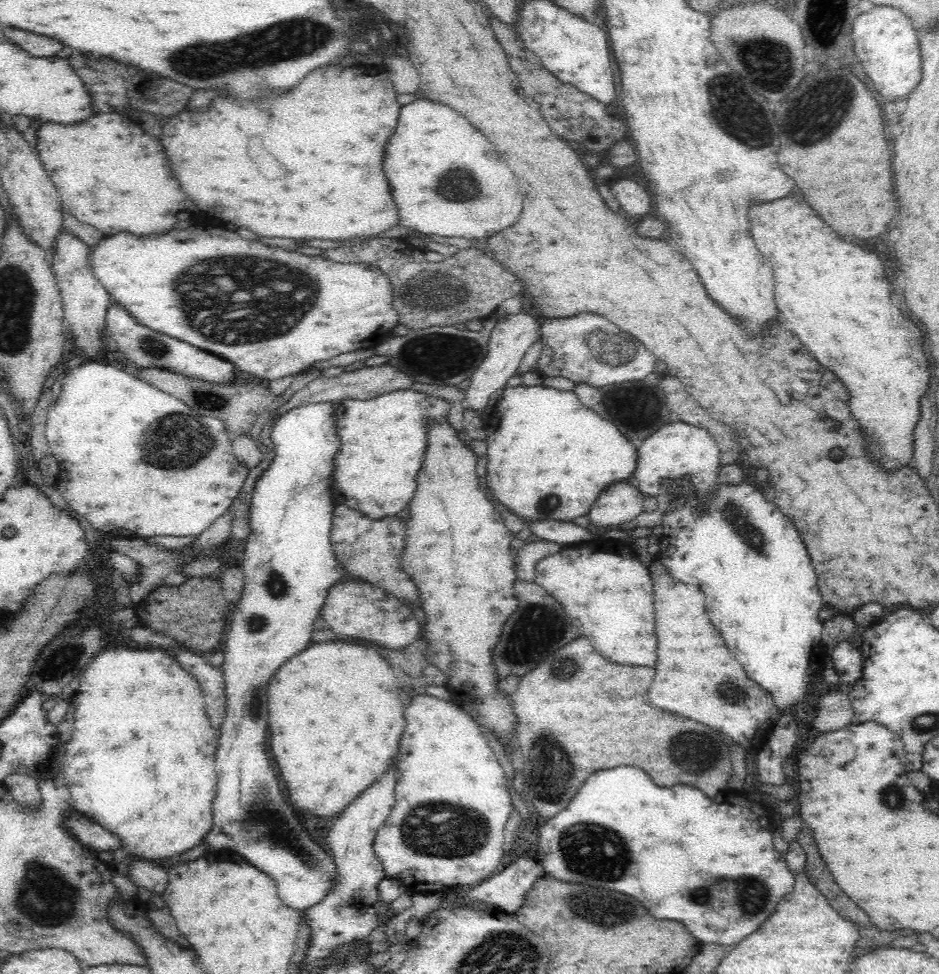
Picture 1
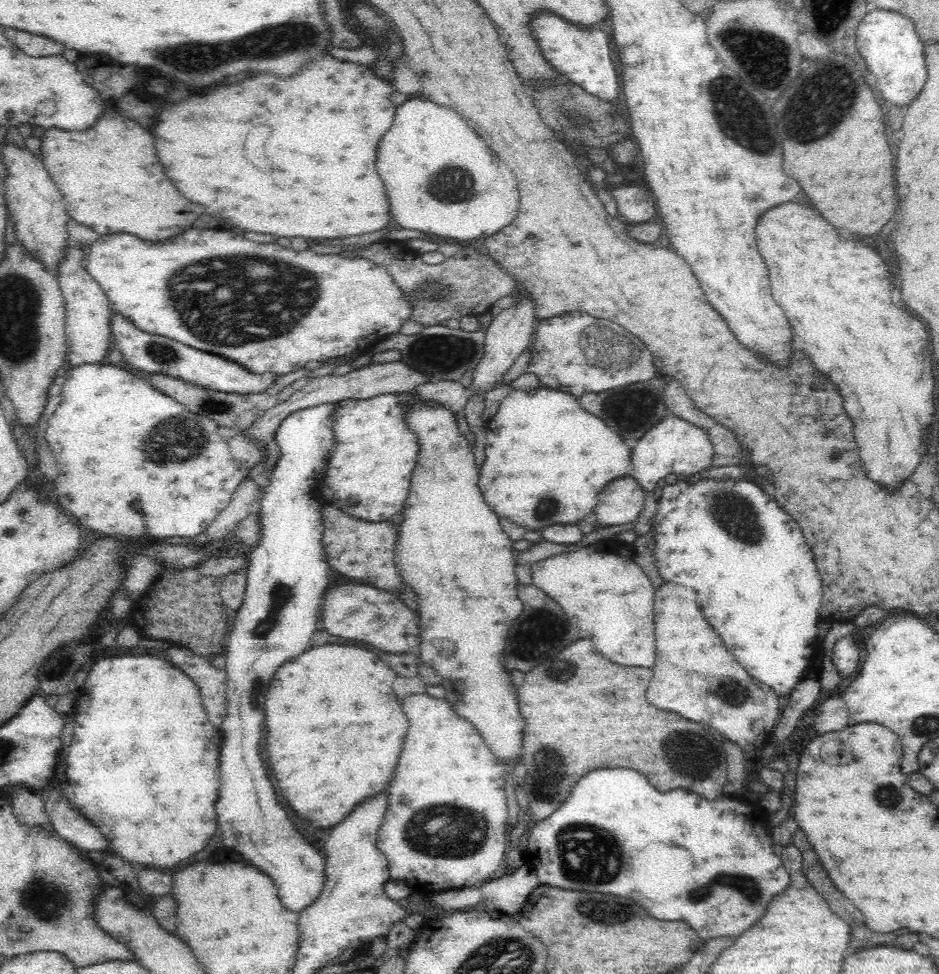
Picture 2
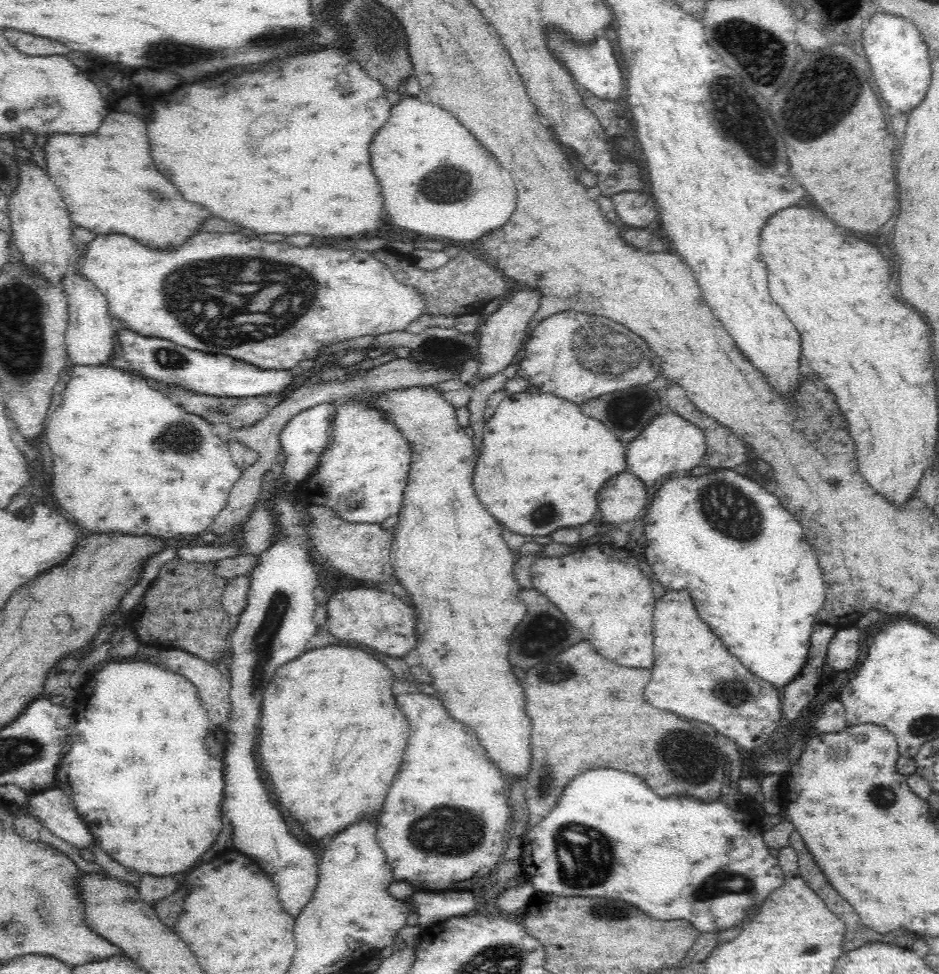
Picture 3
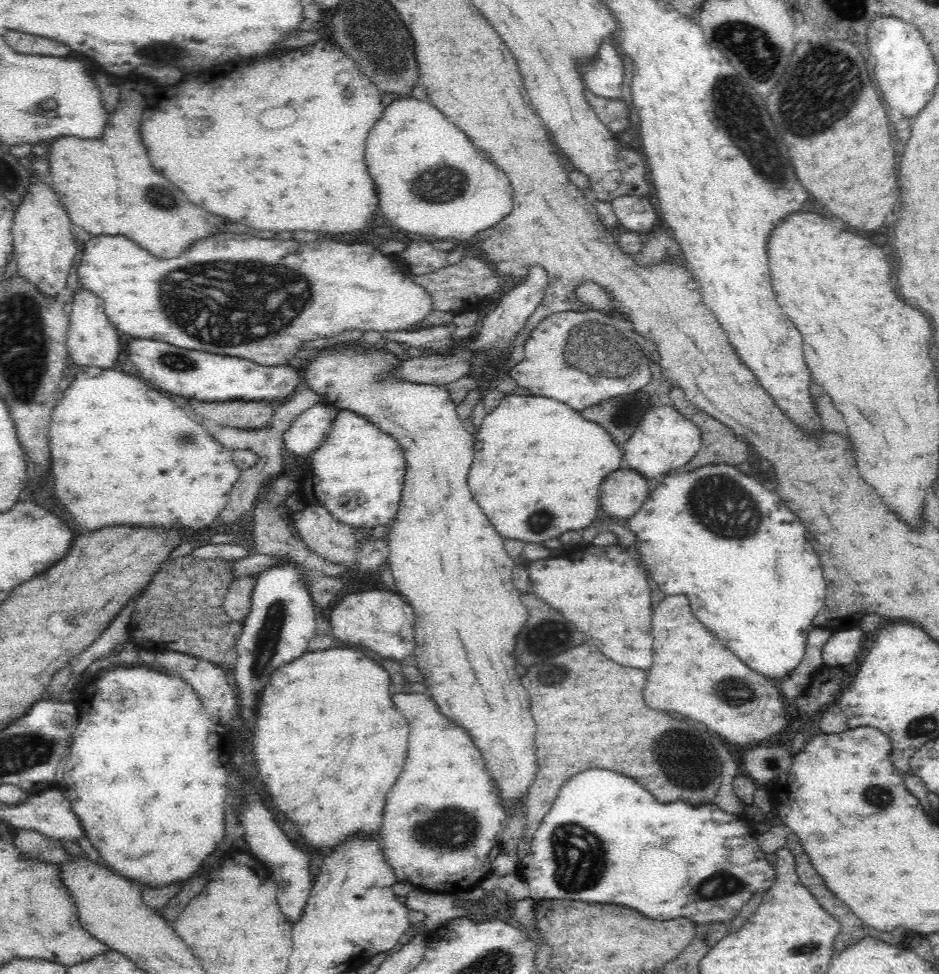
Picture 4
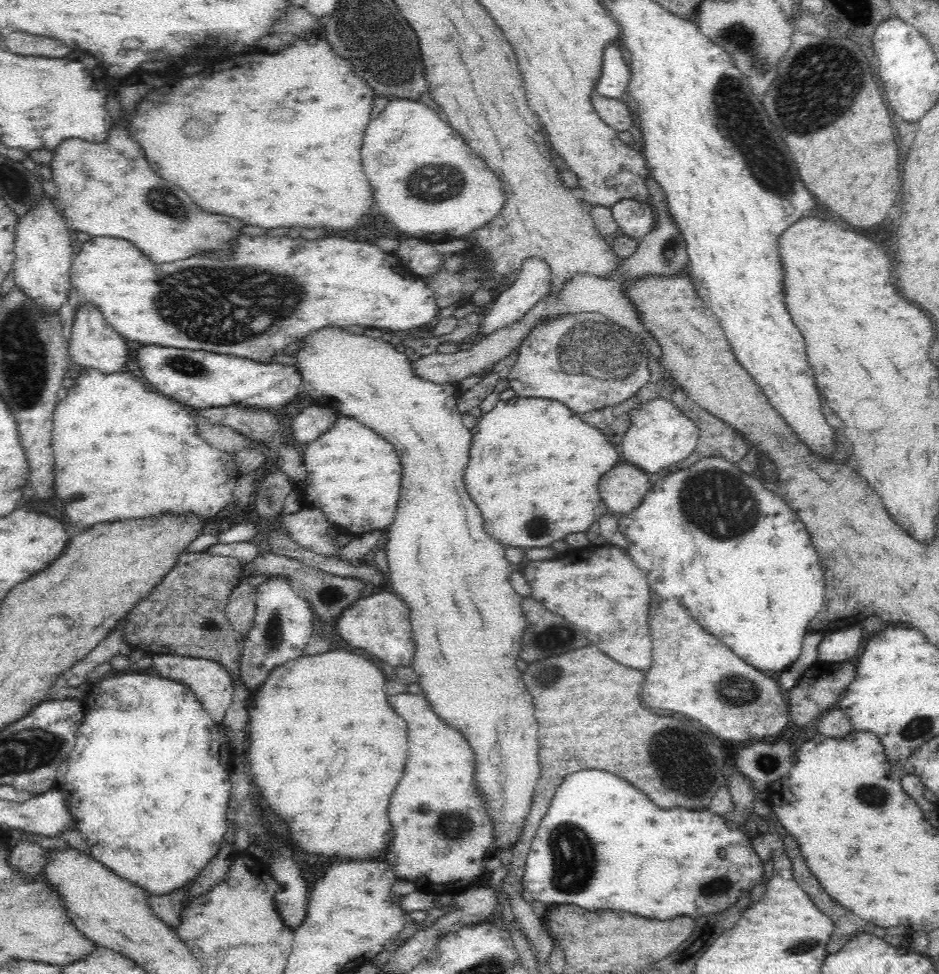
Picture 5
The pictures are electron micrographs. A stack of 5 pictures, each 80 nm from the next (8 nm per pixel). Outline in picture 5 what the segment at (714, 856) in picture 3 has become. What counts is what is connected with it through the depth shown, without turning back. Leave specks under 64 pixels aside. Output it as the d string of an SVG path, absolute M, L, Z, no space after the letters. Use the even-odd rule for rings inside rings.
M598 770L574 772L574 774L566 776L566 780L556 789L554 798L550 801L550 808L543 816L542 822L532 839L521 882L530 891L534 900L544 902L547 905L566 902L577 904L586 910L604 910L604 908L606 910L624 910L624 912L640 914L640 916L646 916L647 919L659 921L670 920L676 916L690 916L696 920L696 918L702 918L702 916L708 916L714 912L728 910L732 904L736 904L736 900L740 898L740 892L751 891L754 886L768 882L768 878L765 877L764 862L760 860L752 848L752 837L744 833L739 826L738 828L736 826L737 824L724 822L722 816L712 814L710 810L704 810L704 812L694 812L694 810L686 810L686 808L662 810L656 804L652 804L648 800L648 796L642 794L638 788L634 788L630 782L626 782L614 774L608 774L608 772L598 772Z

